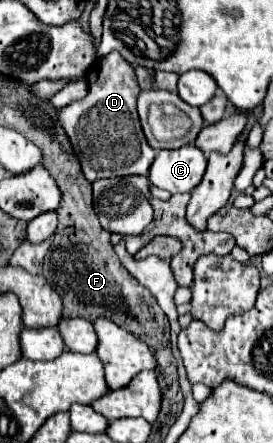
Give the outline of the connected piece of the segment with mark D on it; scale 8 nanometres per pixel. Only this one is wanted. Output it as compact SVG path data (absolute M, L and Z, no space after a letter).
M116 51L96 59L86 73L88 95L80 101L58 109L58 123L66 131L70 145L80 159L82 173L88 181L126 175L148 175L156 149L148 145L136 113L140 93L134 67Z

